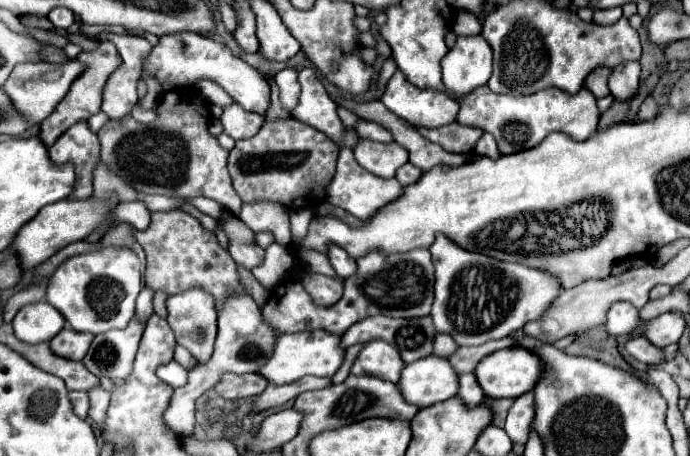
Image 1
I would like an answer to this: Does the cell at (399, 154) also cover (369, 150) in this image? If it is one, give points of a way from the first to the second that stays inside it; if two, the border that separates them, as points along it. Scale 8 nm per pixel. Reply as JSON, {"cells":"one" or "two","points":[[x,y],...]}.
{"cells":"one","points":[[384,148]]}

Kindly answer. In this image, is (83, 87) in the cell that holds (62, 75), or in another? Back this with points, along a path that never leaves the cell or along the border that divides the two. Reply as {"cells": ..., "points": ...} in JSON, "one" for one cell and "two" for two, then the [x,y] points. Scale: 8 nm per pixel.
{"cells":"two","points":[[40,126],[69,92],[73,81],[76,81],[77,77],[84,71],[84,65],[79,59]]}

